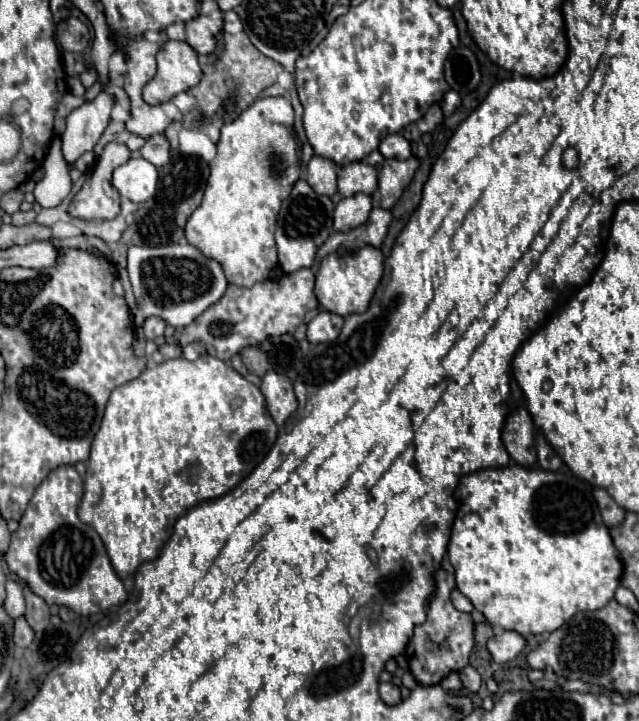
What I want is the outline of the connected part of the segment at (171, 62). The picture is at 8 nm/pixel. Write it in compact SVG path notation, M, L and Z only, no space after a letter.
M165 41L157 53L157 75L145 85L143 99L149 105L169 101L201 81L201 67L195 49L187 41Z

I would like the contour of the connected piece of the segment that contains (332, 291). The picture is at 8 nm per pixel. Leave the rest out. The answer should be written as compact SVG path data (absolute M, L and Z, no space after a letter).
M363 247L353 253L331 253L321 261L315 273L315 295L323 309L347 317L351 313L363 313L373 299L373 293L383 275L383 253L377 247Z

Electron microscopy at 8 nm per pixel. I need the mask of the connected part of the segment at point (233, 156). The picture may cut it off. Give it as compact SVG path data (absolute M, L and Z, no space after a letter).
M263 97L247 107L235 121L223 125L221 137L217 141L217 155L209 163L209 169L211 175L207 179L203 201L187 219L185 239L203 255L217 261L223 267L229 283L253 287L255 283L265 281L271 269L277 267L277 247L273 233L279 207L301 177L301 147L295 141L291 103L285 97Z

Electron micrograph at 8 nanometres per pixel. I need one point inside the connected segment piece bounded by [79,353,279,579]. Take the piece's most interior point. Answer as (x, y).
(169, 440)

